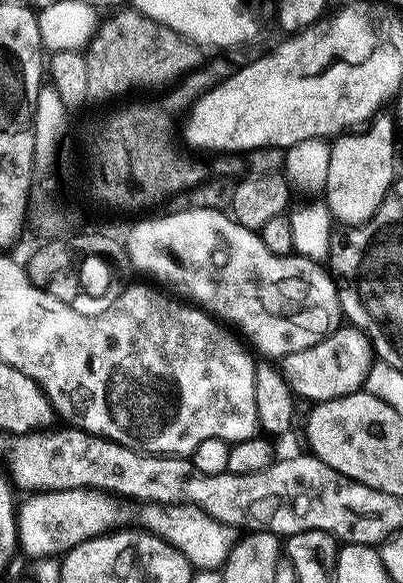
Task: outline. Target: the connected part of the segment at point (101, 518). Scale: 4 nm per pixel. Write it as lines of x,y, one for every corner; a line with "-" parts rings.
64,489
37,491
19,505
19,547
29,559
54,558
74,549
79,543
110,532
117,515
112,496
99,489

